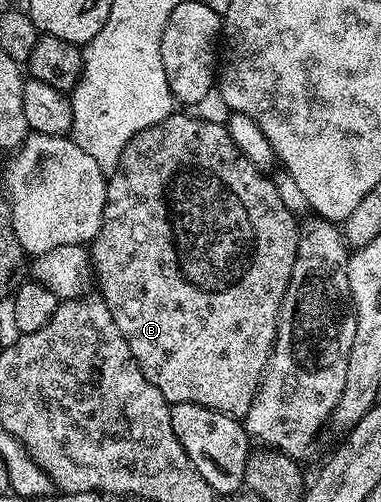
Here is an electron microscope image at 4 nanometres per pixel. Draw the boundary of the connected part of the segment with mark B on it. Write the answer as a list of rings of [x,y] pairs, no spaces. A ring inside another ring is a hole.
[[[184,111],[173,112],[171,117],[162,119],[154,127],[146,127],[122,151],[115,169],[107,178],[106,207],[102,211],[102,227],[90,242],[90,256],[94,270],[95,284],[100,284],[99,296],[104,298],[106,307],[122,331],[122,339],[130,347],[132,357],[138,363],[142,375],[169,401],[189,401],[202,407],[210,407],[219,413],[242,419],[254,403],[254,395],[260,390],[260,380],[268,366],[272,348],[276,342],[276,328],[280,318],[280,304],[286,295],[290,275],[296,262],[298,217],[291,213],[278,195],[275,180],[267,172],[256,168],[246,159],[230,139],[227,124],[203,121],[200,117],[187,117]]]

